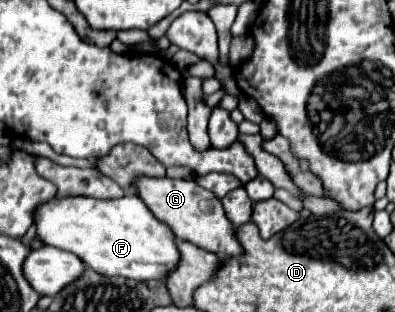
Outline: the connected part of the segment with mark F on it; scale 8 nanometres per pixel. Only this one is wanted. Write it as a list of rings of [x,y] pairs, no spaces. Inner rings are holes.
[[[86,195],[78,197],[54,197],[40,203],[34,211],[36,237],[52,247],[74,253],[86,267],[100,275],[120,275],[136,281],[164,279],[168,269],[178,263],[178,249],[174,235],[156,221],[136,195],[124,195],[120,199],[94,199]]]

